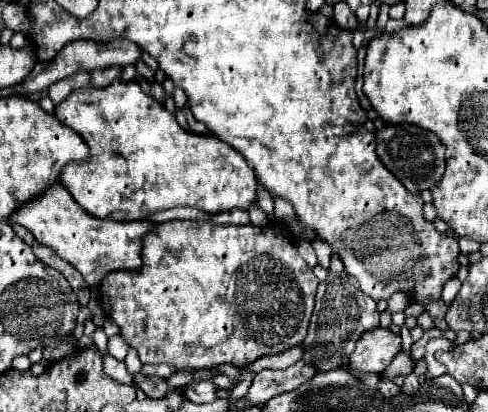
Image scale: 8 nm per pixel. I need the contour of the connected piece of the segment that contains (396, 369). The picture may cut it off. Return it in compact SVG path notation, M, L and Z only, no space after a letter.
M400 352L394 362L386 368L386 376L388 378L396 378L396 376L408 376L412 370L414 370L416 362L414 358L410 356L410 352Z

